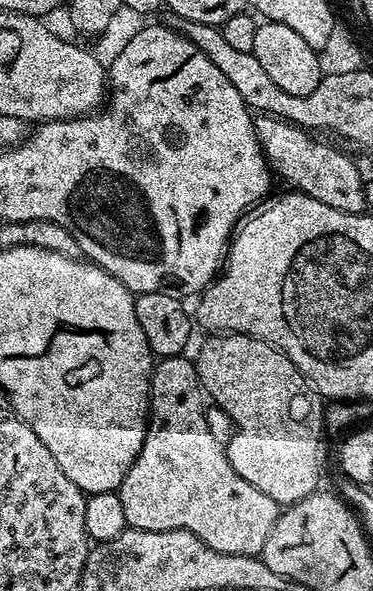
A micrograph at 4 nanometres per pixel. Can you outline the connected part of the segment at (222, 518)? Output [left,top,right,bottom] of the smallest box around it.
[117,354,280,556]

